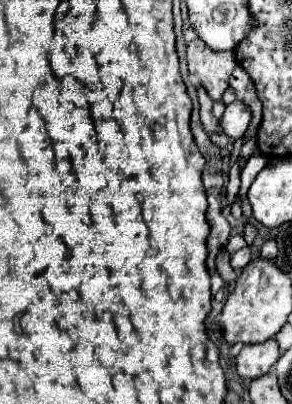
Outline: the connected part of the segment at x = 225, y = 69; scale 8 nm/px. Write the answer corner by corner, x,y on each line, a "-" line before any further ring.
202,39
188,43
188,71
206,89
212,101
220,101
222,93
230,87
230,75
236,67
236,57
232,51
210,51

